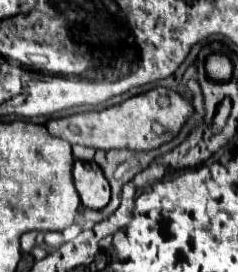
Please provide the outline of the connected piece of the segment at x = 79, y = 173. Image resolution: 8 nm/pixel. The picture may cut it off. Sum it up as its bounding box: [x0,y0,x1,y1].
[74,162,110,210]

